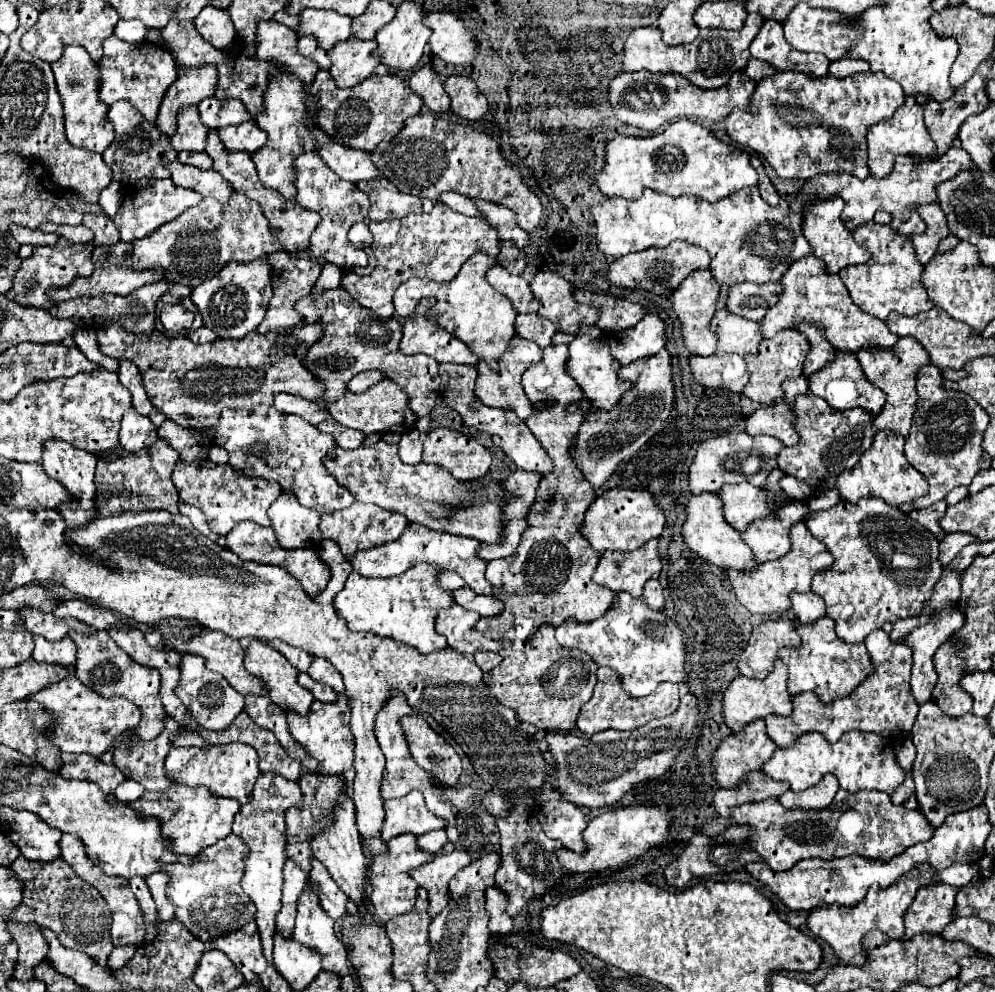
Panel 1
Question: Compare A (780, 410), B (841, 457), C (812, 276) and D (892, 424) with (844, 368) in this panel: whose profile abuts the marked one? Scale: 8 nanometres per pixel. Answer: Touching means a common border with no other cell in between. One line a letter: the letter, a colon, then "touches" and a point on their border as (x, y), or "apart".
A: apart
B: touches (839, 409)
C: touches (845, 351)
D: touches (871, 383)

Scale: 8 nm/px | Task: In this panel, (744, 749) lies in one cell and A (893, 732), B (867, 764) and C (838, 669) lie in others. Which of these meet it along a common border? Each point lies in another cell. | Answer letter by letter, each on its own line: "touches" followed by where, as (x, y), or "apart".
A: touches (767, 734)
B: touches (768, 758)
C: apart

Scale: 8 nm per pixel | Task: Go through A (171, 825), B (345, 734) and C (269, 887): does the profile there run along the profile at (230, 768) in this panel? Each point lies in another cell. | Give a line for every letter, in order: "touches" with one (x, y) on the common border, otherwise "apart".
A: touches (209, 790)
B: apart
C: touches (251, 789)

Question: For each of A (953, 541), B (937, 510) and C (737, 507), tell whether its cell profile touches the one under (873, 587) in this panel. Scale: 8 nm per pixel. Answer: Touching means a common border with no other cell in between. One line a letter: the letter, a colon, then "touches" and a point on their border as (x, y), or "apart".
A: touches (938, 553)
B: touches (922, 525)
C: apart

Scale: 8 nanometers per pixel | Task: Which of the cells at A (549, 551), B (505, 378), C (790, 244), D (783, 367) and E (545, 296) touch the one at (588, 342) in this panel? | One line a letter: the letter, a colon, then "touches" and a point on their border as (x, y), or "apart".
A: touches (571, 375)
B: apart
C: apart
D: apart
E: touches (583, 325)

